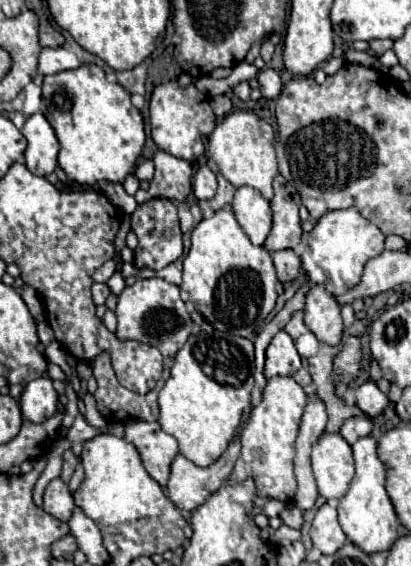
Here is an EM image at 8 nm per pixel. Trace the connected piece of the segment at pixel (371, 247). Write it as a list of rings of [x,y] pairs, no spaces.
[[[356,206],[346,210],[332,210],[320,216],[312,232],[302,234],[304,254],[302,268],[312,284],[320,284],[332,296],[342,296],[360,282],[364,264],[384,250],[384,234],[376,224],[366,220]]]

